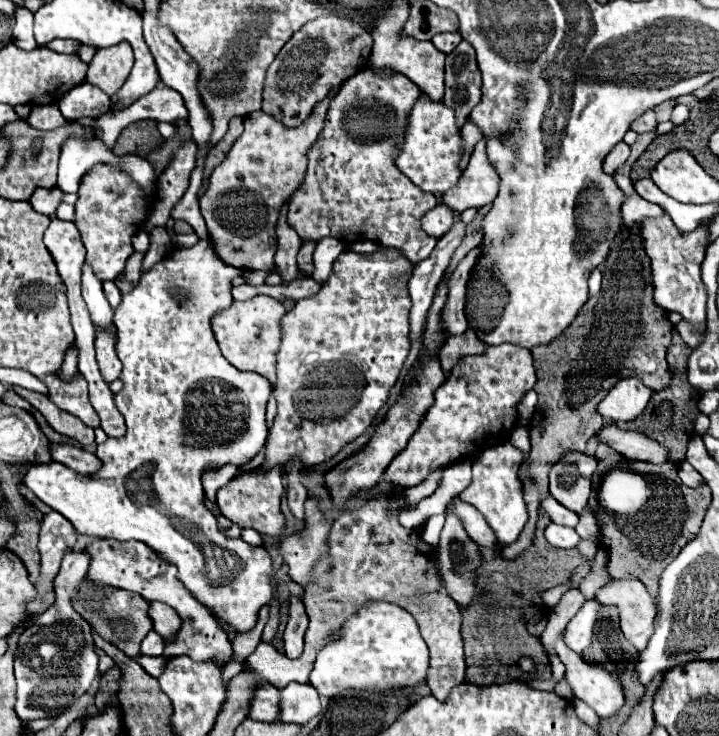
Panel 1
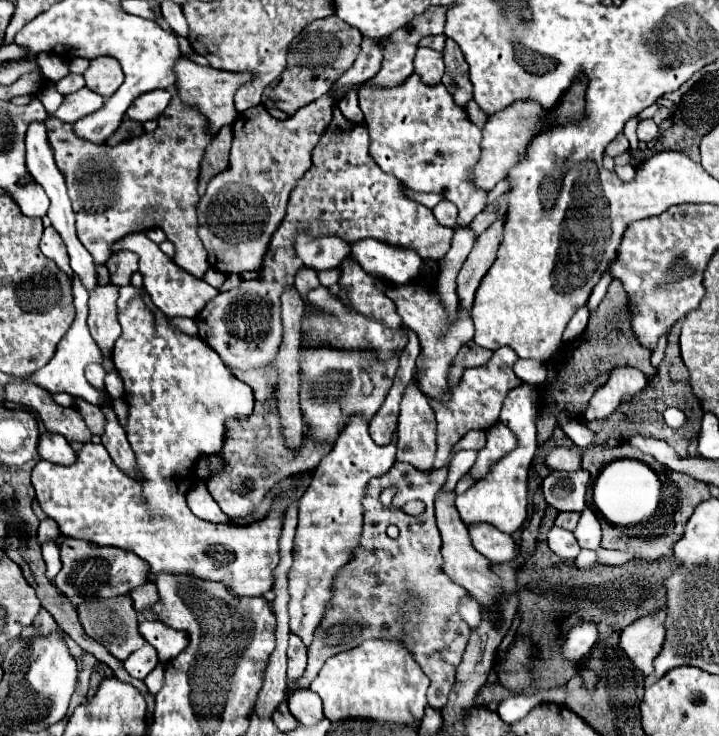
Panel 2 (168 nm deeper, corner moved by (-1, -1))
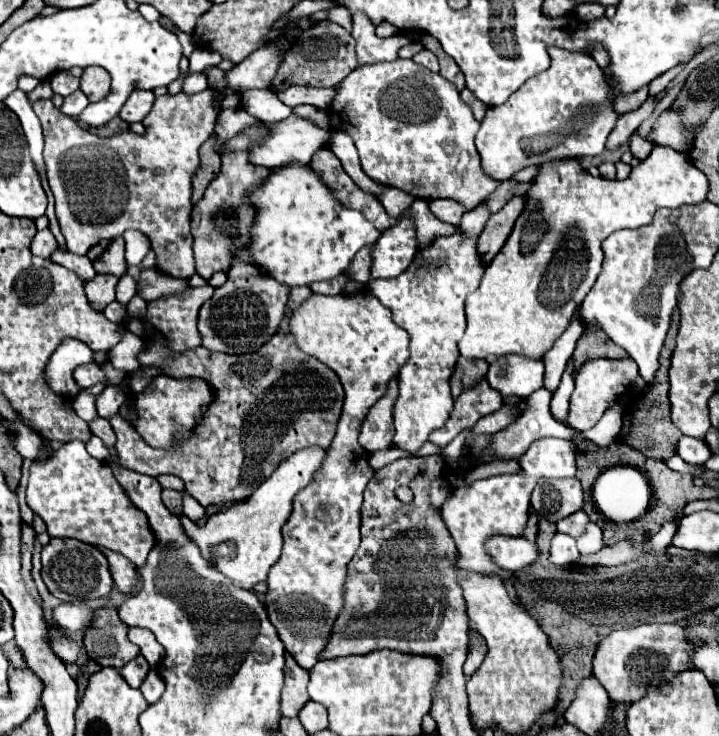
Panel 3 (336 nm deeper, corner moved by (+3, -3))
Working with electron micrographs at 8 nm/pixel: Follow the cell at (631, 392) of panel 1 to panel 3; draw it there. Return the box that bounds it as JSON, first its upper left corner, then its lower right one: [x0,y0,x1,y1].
[567,359,639,431]

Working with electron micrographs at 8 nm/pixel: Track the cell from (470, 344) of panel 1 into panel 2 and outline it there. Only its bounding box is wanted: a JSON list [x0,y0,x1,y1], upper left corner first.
[449,341,493,387]

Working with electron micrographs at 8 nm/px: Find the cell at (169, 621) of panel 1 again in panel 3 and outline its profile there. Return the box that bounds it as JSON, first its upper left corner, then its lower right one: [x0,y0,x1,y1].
[101,549,139,595]

